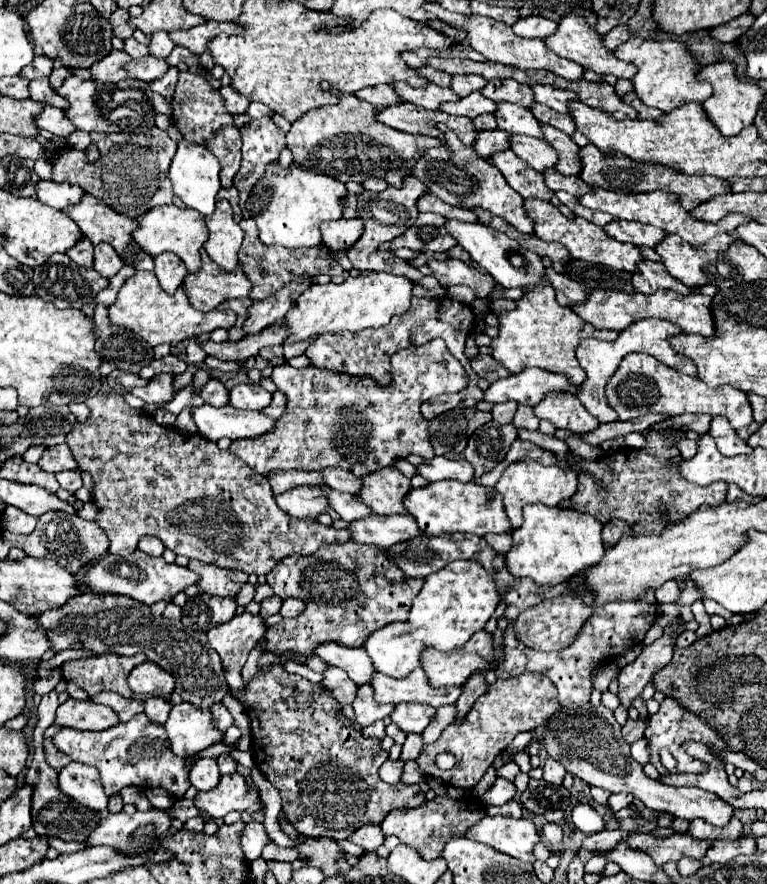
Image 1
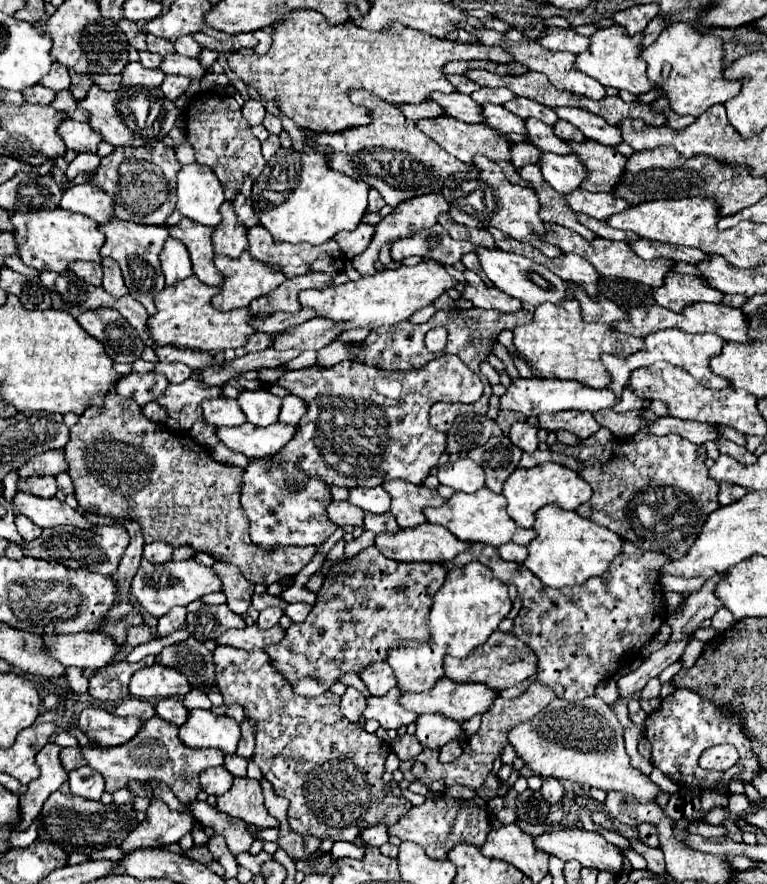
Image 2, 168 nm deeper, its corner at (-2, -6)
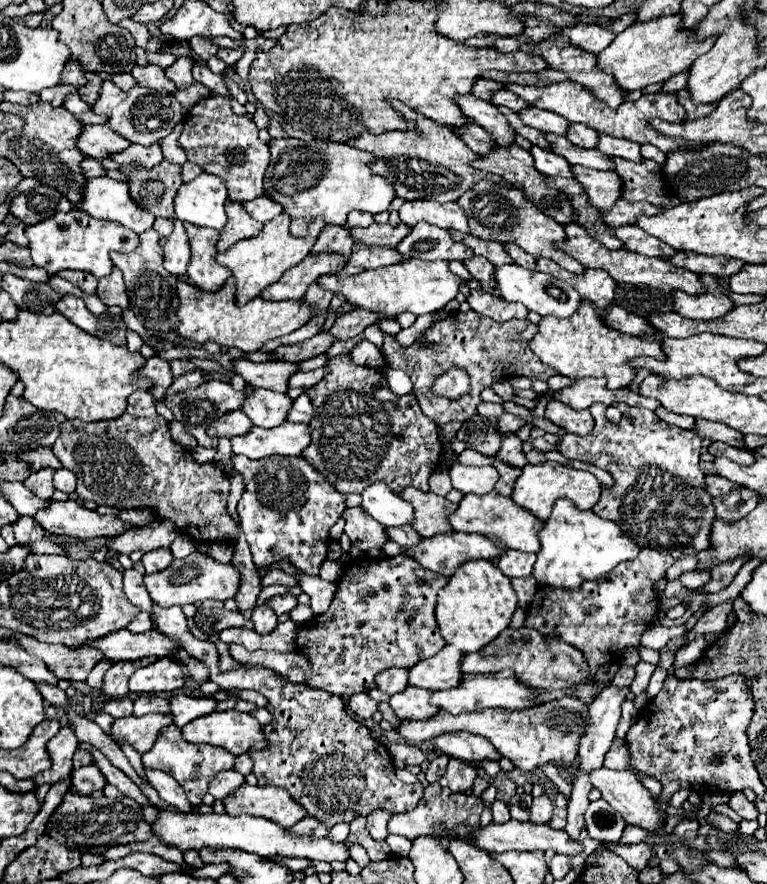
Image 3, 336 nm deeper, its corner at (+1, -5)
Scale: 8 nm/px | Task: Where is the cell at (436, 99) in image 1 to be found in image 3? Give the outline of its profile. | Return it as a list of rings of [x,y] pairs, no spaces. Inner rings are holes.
[[[461,95],[457,103],[471,121],[481,125],[485,131],[489,131],[495,137],[495,143],[499,147],[509,149],[515,143],[515,131],[511,129],[509,121],[501,115],[501,111],[495,105],[481,101],[473,95]]]

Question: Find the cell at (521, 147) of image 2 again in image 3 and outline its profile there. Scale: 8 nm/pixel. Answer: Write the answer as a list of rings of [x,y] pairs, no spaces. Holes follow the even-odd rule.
[[[537,145],[531,147],[531,153],[535,155],[535,167],[547,175],[547,177],[573,177],[571,173],[571,163],[551,151],[545,151]]]

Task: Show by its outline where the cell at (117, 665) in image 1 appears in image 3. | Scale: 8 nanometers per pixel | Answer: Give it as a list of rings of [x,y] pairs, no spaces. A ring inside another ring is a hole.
[[[115,663],[107,673],[105,673],[105,679],[103,679],[103,693],[109,695],[109,697],[125,697],[129,693],[127,689],[127,681],[129,677],[133,675],[137,667],[135,665],[121,665],[121,663]]]

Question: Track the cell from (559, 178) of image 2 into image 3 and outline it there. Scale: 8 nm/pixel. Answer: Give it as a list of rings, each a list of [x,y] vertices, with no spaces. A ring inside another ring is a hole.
[[[573,167],[573,173],[597,209],[611,209],[623,197],[623,181],[615,171]]]

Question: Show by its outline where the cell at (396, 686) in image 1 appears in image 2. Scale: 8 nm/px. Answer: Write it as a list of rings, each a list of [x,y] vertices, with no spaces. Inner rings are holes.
[[[442,678],[426,692],[402,692],[398,702],[416,714],[440,712],[452,720],[464,722],[474,714],[484,714],[496,696],[498,690],[484,688],[484,684],[456,684]]]

